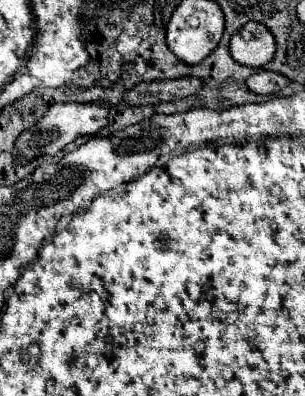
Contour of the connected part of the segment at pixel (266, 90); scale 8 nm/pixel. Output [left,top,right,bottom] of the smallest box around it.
[245,70,289,94]

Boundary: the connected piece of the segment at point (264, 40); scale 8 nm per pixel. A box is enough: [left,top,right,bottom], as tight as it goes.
[229,22,275,68]

